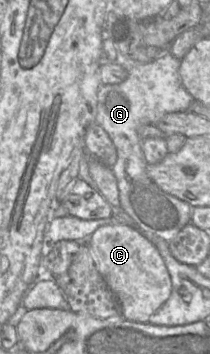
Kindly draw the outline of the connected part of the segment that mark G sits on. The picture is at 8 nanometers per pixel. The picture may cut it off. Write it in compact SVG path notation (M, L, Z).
M169 52L152 62L134 65L127 71L126 79L119 84L101 85L95 118L95 123L107 132L117 151L117 161L111 170L117 180L120 208L141 228L167 242L172 241L190 223L192 206L162 191L149 177L138 129L155 125L168 113L189 111L194 98L182 85L179 67L180 59Z

